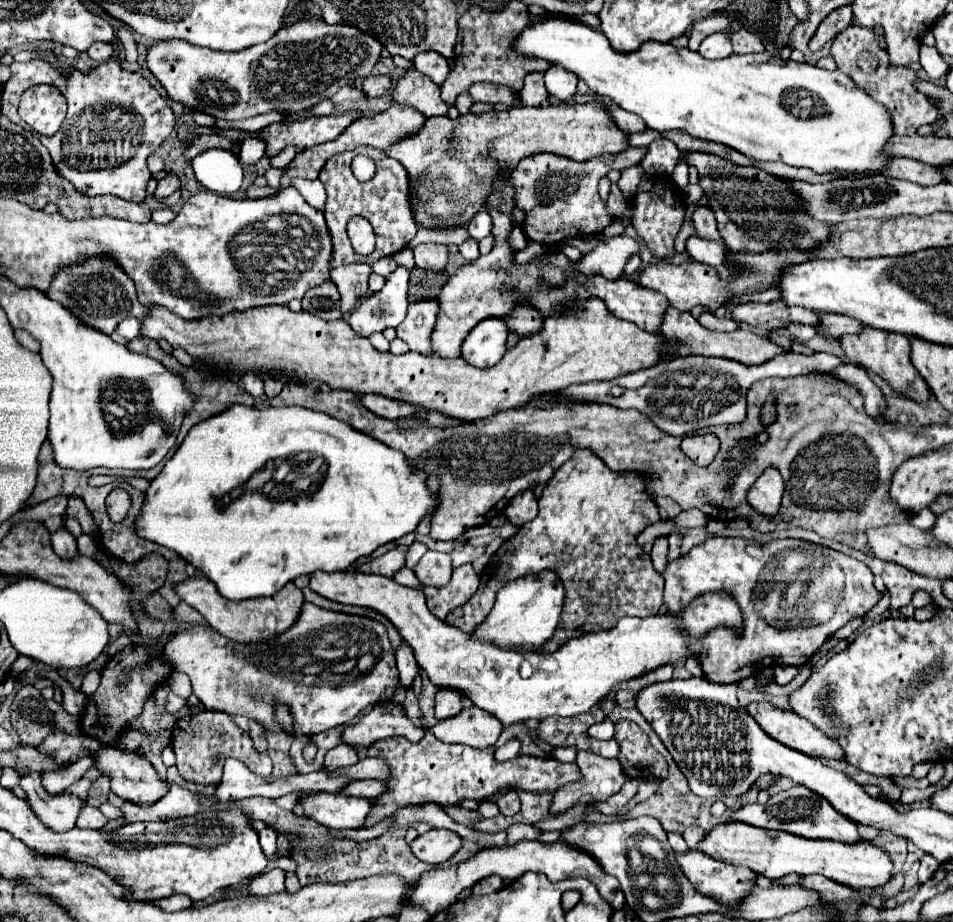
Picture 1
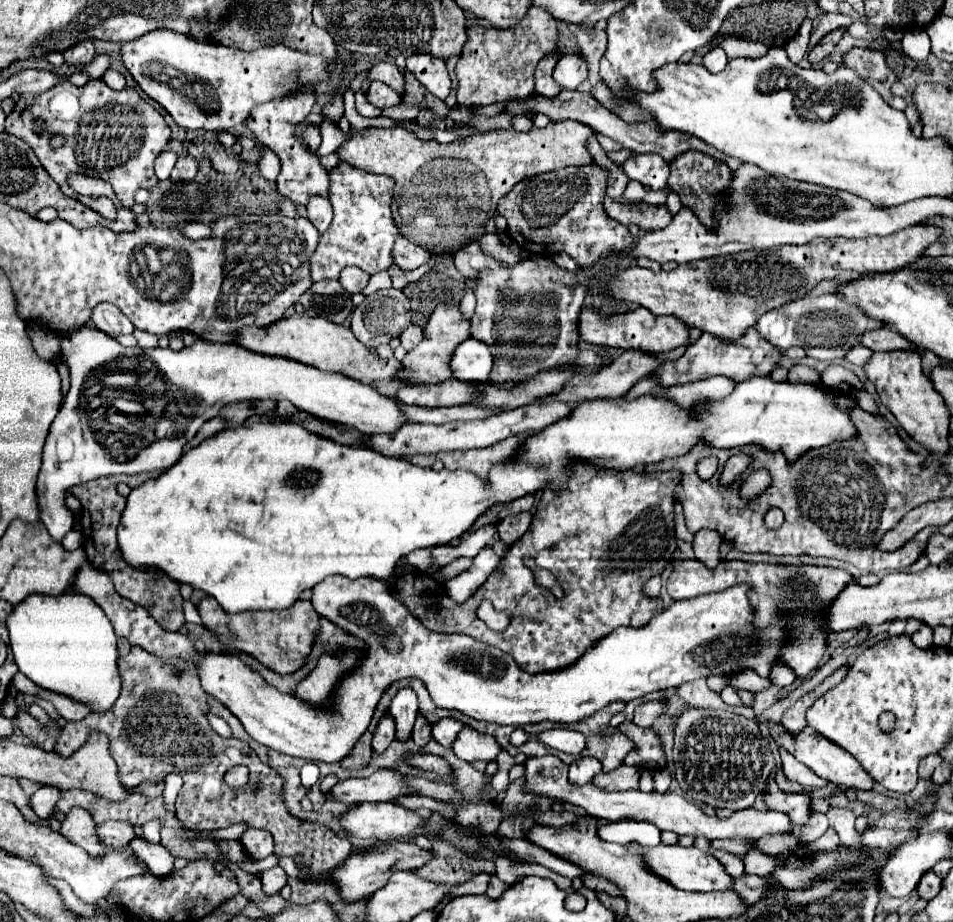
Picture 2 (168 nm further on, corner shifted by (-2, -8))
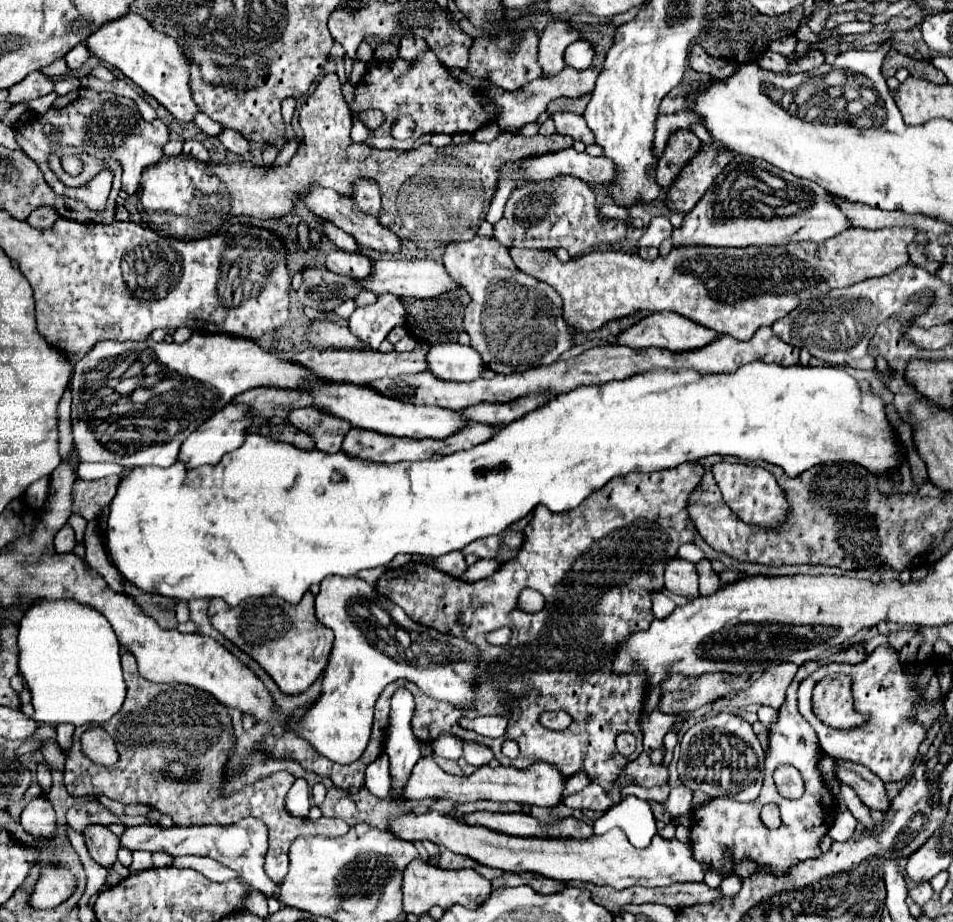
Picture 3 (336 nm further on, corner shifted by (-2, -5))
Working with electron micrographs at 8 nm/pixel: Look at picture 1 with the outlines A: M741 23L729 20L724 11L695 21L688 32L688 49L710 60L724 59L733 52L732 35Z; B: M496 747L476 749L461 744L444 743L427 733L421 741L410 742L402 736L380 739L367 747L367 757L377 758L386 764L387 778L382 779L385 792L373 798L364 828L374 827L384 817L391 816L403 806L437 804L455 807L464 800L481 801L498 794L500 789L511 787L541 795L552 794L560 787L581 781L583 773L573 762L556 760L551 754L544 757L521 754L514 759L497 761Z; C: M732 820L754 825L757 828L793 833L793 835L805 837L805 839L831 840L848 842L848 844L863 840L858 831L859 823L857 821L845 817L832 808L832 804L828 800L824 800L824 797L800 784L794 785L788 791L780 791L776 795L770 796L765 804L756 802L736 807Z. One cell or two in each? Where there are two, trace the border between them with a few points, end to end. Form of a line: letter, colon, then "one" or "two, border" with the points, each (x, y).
A: two, border (730, 20), (723, 30), (708, 34), (699, 43), (699, 51)
B: one
C: one

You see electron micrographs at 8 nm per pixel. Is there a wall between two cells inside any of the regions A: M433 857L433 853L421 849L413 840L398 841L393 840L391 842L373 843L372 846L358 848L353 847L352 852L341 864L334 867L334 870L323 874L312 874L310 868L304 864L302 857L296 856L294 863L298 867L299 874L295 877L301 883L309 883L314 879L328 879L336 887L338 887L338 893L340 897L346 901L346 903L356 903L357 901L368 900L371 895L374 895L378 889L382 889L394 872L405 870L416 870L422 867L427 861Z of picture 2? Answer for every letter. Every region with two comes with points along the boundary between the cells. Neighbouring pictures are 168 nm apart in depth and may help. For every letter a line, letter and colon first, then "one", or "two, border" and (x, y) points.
A: one

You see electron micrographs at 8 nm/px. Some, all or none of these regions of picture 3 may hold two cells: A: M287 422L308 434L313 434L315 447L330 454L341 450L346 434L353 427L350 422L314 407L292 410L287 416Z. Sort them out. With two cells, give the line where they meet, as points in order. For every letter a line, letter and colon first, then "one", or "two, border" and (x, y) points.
A: one

